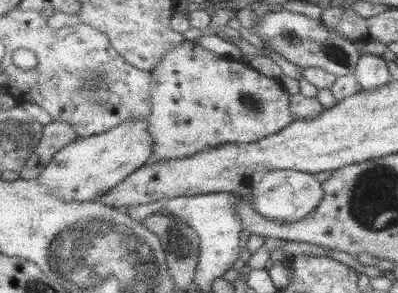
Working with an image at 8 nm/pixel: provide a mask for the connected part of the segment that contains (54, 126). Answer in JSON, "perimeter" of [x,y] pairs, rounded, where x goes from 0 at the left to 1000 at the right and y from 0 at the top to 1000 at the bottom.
{"perimeter":[[[126,416],[113,427],[106,488],[90,498],[93,515],[60,573],[55,604],[68,614],[95,611],[113,584],[146,519],[168,495],[183,491],[206,461],[171,416]]]}

